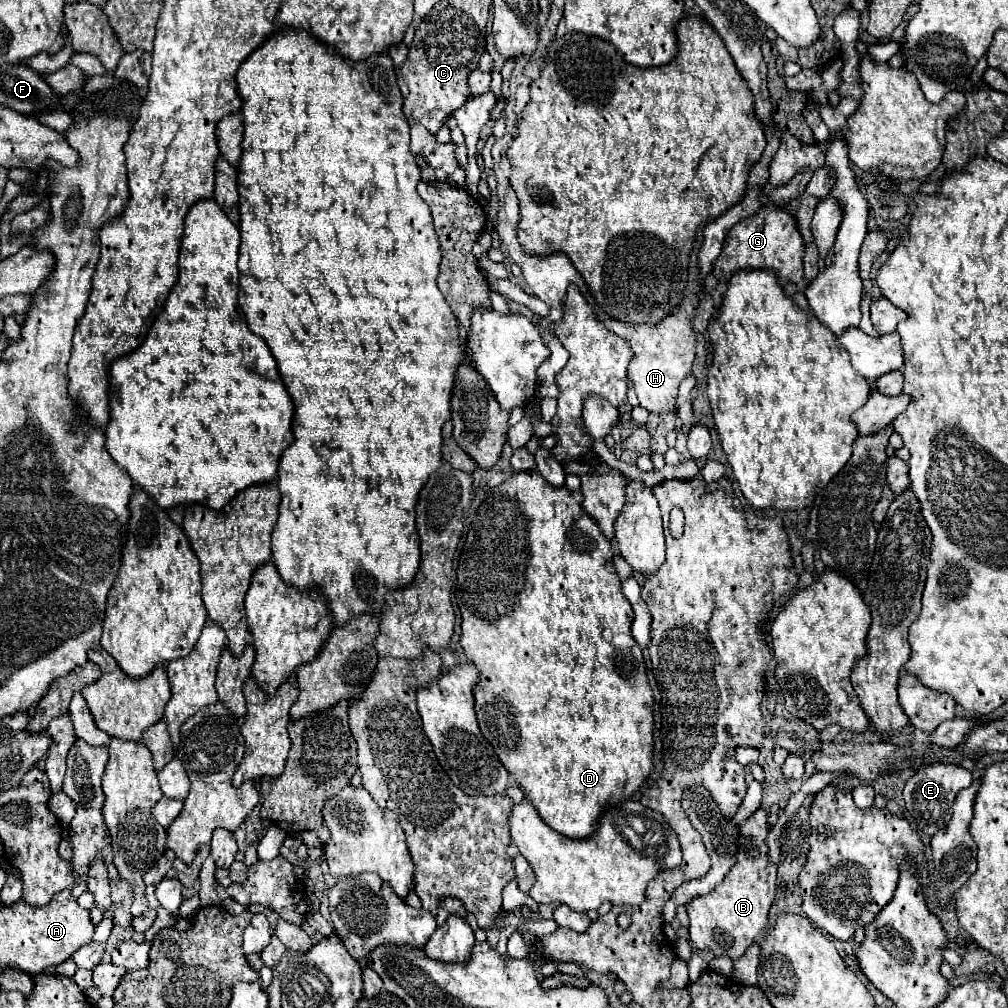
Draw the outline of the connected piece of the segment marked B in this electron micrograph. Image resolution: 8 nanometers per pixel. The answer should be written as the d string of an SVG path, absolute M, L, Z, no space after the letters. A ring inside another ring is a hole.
M757 810L753 812L741 826L739 836L739 852L737 864L731 868L731 874L705 896L697 896L687 904L689 912L689 938L691 944L707 954L709 958L727 956L731 960L739 960L743 952L765 932L769 922L769 908L775 900L775 876L777 866L769 860L769 848L765 844L767 838L767 812ZM723 890L723 894L721 894ZM731 938L743 938L743 948L731 948Z

